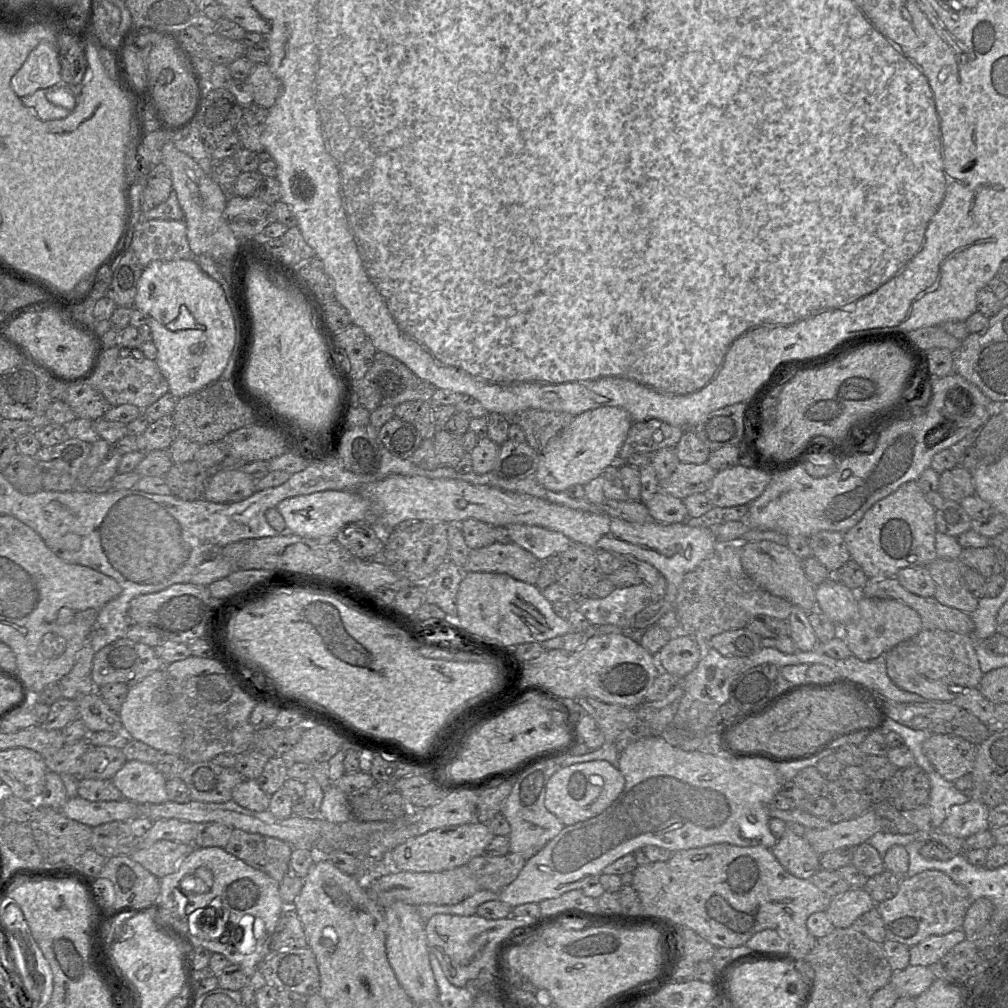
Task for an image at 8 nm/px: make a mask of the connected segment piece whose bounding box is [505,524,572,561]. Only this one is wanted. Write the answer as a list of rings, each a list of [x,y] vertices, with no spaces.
[[[510,524],[508,528],[511,540],[532,553],[538,560],[546,561],[567,550],[571,541],[564,534],[540,526]]]

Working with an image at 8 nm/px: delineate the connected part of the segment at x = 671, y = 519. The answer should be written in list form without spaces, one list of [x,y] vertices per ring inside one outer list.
[[[657,492],[643,503],[652,520],[659,523],[679,523],[689,518],[683,500],[666,492]]]

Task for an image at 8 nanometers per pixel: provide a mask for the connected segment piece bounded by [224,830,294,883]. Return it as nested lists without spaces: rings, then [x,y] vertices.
[[[232,830],[224,849],[250,867],[266,873],[280,883],[289,870],[294,847],[275,837]]]

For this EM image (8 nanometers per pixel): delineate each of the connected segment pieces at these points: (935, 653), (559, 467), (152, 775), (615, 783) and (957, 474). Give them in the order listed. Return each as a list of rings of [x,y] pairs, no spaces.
[[[922,629],[884,654],[887,674],[899,688],[928,701],[954,702],[961,691],[978,687],[982,679],[976,642],[972,635]]]
[[[601,406],[575,415],[573,420],[538,452],[538,465],[534,475],[536,480],[546,489],[565,491],[572,485],[584,485],[599,477],[606,467],[613,464],[632,422],[629,413],[617,406]]]
[[[138,760],[126,761],[111,778],[123,799],[138,805],[161,804],[169,801],[167,779],[154,764]]]
[[[592,760],[559,768],[548,780],[545,807],[565,826],[570,826],[601,814],[620,795],[625,779],[617,765],[606,760]]]
[[[956,466],[946,470],[939,476],[937,492],[945,499],[959,502],[965,497],[975,494],[972,472]]]

